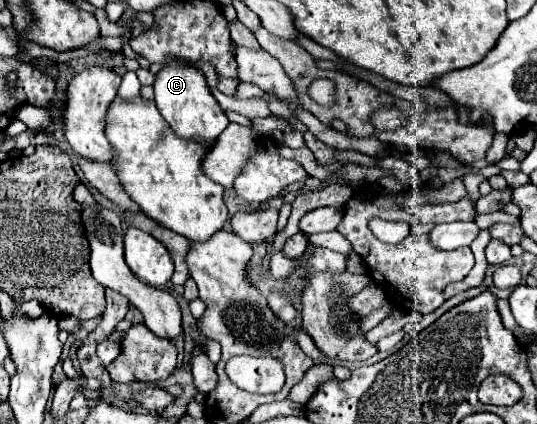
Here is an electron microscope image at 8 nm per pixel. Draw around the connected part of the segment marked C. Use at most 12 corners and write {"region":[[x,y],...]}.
{"region":[[172,60],[156,74],[160,114],[182,138],[230,124],[204,72]]}

